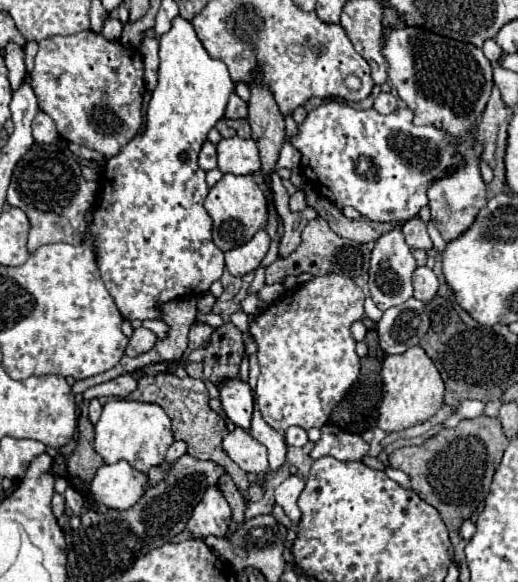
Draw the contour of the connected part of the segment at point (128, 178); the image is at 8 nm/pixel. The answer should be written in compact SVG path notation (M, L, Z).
M174 17L172 19L172 27L168 33L160 35L160 69L158 69L158 87L152 93L152 99L148 103L148 111L146 111L146 127L142 131L142 135L136 135L126 147L122 147L122 151L106 161L106 169L104 175L100 179L100 201L94 207L94 223L90 227L92 231L92 239L98 239L98 269L102 275L102 281L108 289L108 293L114 297L118 311L122 313L124 319L132 321L132 319L158 319L160 311L156 309L158 303L170 301L170 299L182 299L182 295L194 295L198 297L200 293L208 291L210 285L214 281L220 279L222 271L224 271L224 253L214 245L212 241L212 219L204 209L204 199L208 195L208 185L204 179L204 171L198 167L198 151L202 147L202 143L206 141L208 131L216 125L216 121L220 121L224 117L226 111L226 103L228 97L234 93L234 81L228 73L228 67L224 65L224 61L220 59L212 59L208 55L208 51L204 49L202 41L198 39L194 27L190 21L186 21L184 17Z

